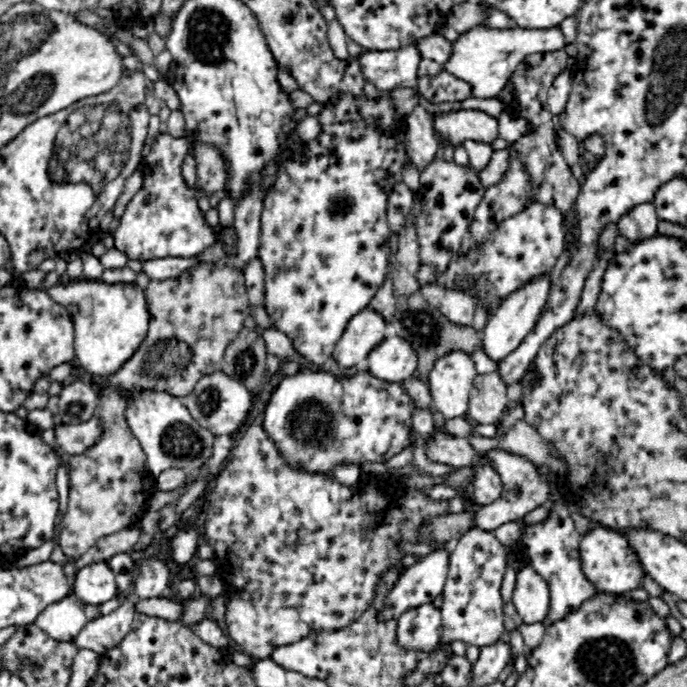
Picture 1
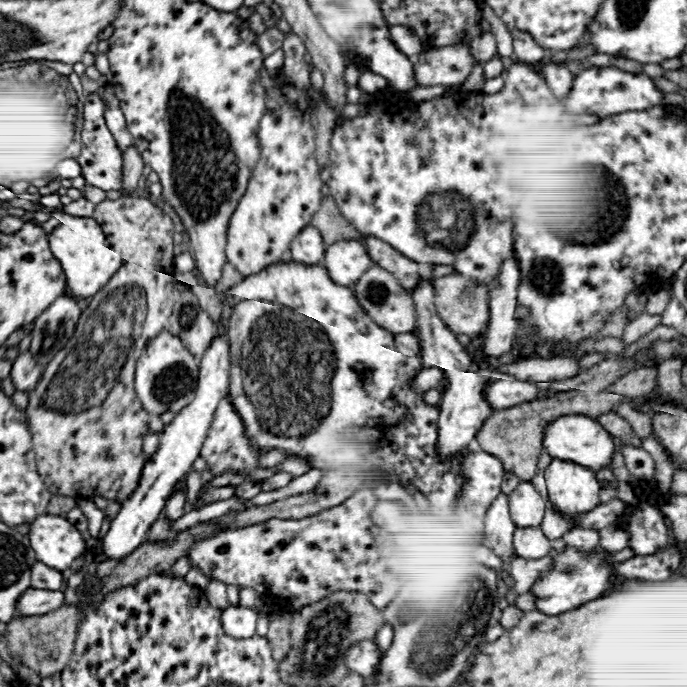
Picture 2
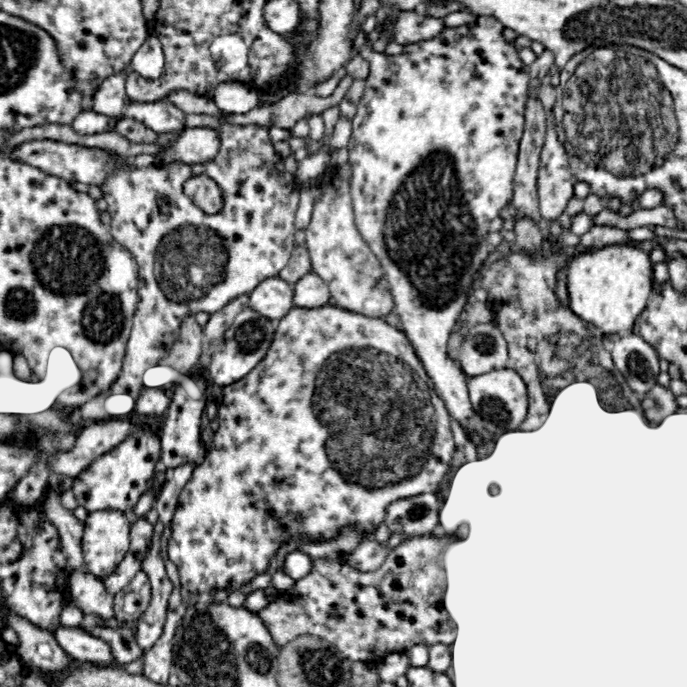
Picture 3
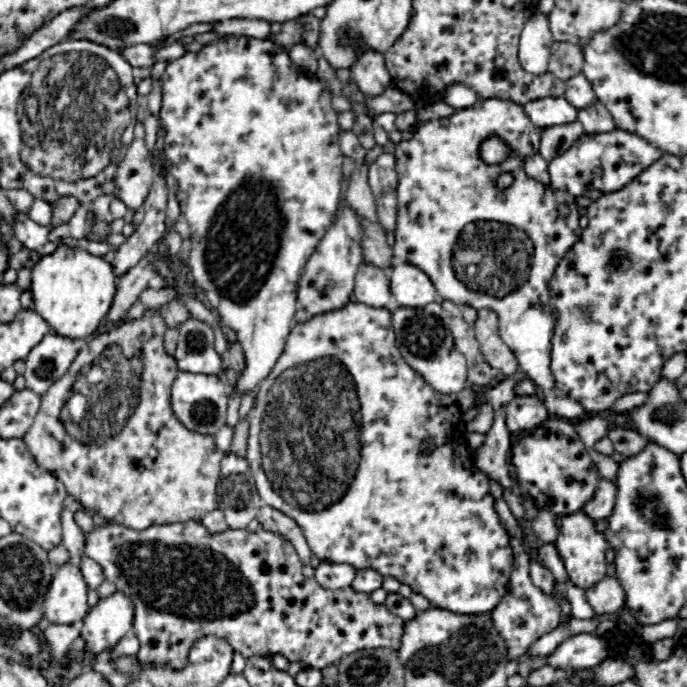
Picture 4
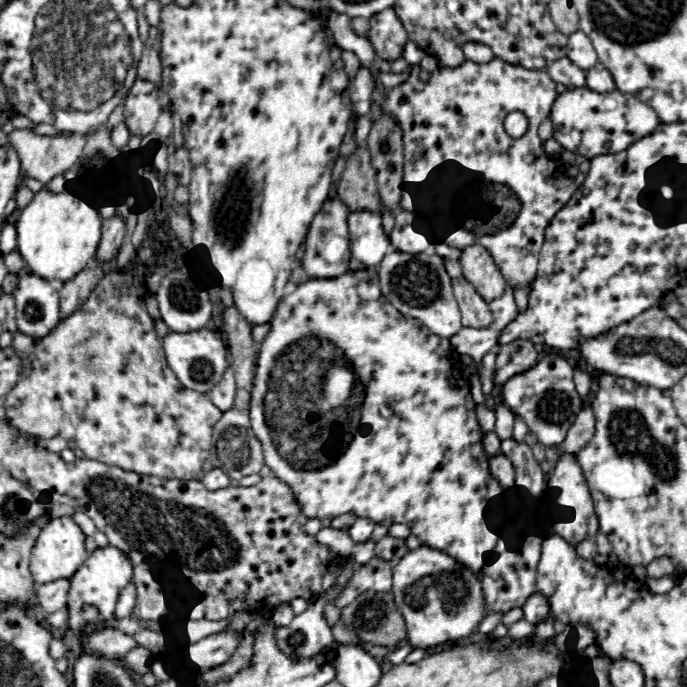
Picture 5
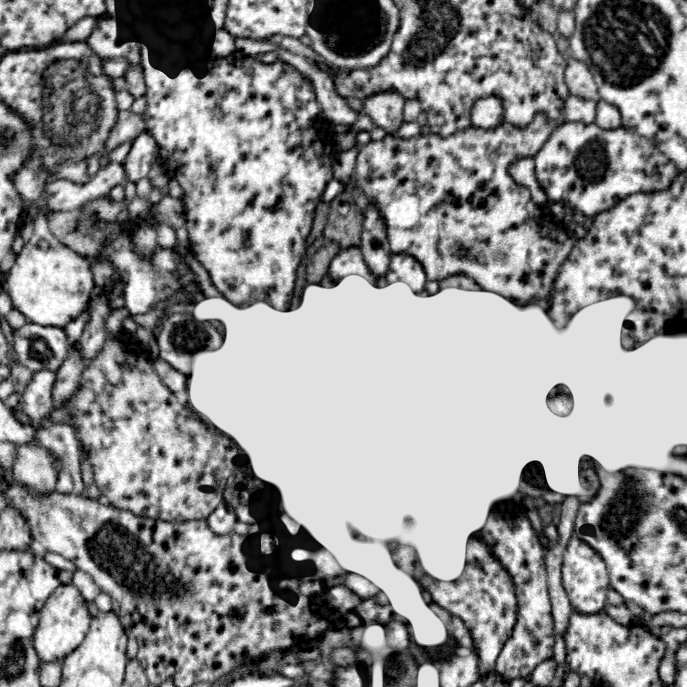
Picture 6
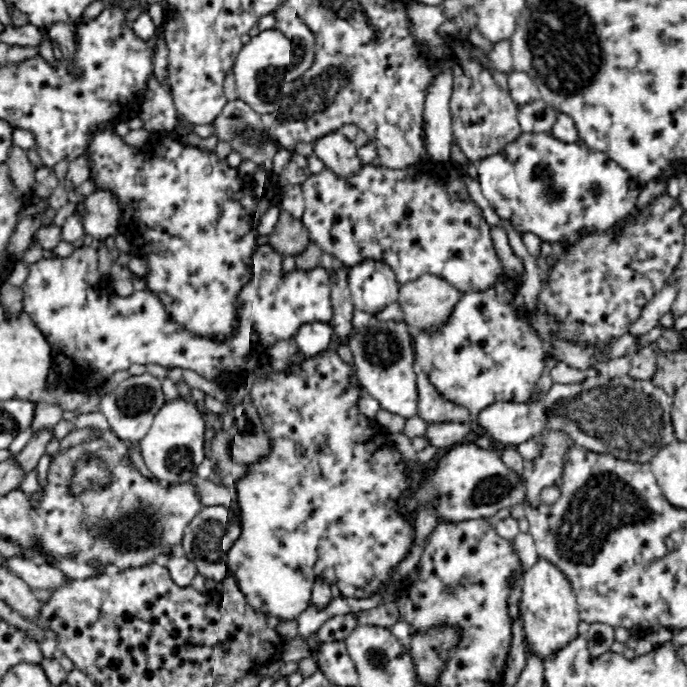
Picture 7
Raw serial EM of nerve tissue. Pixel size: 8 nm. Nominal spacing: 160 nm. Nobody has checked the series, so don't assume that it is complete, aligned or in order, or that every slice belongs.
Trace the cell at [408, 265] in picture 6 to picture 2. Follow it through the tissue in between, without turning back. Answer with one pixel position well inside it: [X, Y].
[344, 261]

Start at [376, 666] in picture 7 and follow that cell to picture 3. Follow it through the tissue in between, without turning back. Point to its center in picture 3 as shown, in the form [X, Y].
[227, 656]

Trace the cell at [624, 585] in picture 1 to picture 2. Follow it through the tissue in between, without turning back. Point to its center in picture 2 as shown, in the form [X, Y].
[573, 488]

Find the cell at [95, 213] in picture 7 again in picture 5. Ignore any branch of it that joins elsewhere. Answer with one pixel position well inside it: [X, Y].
[141, 107]

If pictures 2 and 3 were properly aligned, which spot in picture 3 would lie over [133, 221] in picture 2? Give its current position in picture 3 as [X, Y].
[522, 268]

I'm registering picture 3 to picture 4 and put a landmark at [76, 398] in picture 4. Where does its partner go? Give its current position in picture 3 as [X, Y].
[611, 396]

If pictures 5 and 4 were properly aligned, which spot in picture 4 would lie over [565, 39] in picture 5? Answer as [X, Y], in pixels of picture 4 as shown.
[565, 80]

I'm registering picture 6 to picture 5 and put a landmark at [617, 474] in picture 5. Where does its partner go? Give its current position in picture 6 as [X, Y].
[631, 535]

